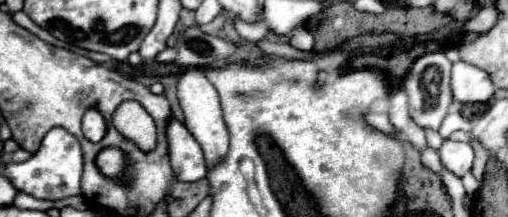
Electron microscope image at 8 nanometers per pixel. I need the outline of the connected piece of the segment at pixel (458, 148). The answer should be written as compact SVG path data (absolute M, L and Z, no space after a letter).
M445 139L443 145L437 149L437 153L443 167L453 171L457 177L463 177L473 165L473 149L469 143L457 143Z

